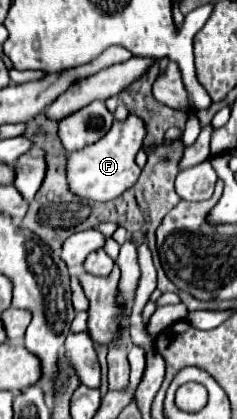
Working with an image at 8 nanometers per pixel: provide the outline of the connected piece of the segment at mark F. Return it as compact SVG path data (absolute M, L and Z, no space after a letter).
M129 114L125 120L115 120L111 130L99 142L89 144L83 150L71 152L67 156L67 180L71 192L89 200L107 202L129 190L141 174L141 168L135 164L135 154L143 146L145 136L145 122L139 116Z

